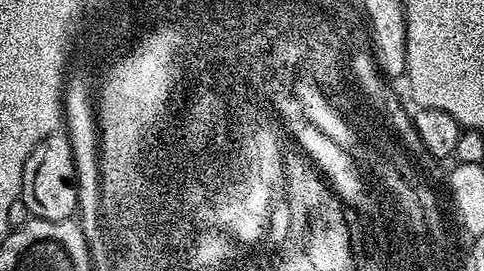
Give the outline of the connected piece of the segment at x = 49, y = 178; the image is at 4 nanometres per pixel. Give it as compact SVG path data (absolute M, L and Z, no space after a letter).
M60 131L41 139L41 143L33 147L29 159L25 159L21 205L31 212L28 214L32 218L40 217L46 221L70 221L76 216L79 207L78 183L74 151L66 132Z

